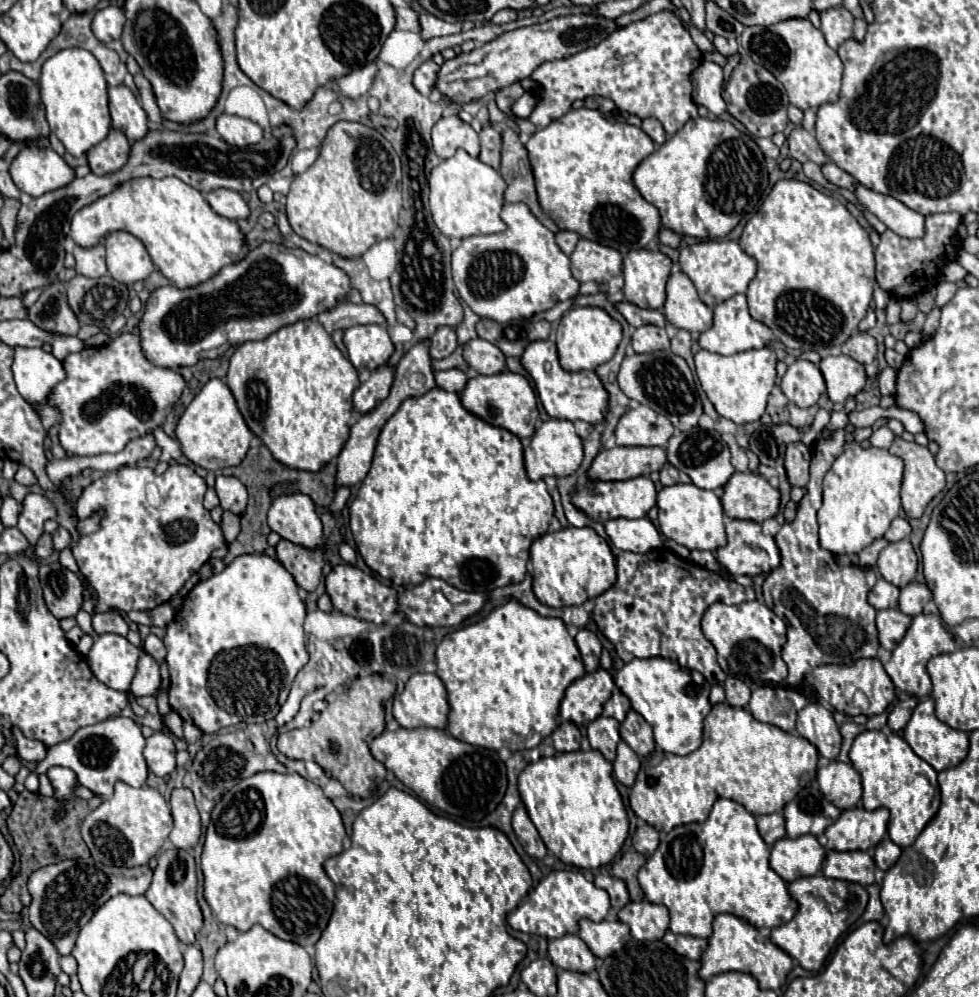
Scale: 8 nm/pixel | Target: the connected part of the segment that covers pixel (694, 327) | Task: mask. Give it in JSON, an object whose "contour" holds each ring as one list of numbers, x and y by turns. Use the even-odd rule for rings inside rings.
{"contour":[[671,274,663,314,669,324,687,332,705,332,713,324,713,310,699,300,693,282,683,274]]}

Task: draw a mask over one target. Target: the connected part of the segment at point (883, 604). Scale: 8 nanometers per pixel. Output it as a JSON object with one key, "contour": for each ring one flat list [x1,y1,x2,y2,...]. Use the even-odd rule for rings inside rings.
{"contour":[[879,578,877,584,873,586,873,590,869,592,869,604,875,610,897,608,897,600,899,600,899,588,883,578]]}

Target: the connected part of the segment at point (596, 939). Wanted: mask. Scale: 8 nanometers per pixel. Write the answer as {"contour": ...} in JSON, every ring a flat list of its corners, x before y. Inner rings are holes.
{"contour":[[581,920,579,938,589,946,589,950,597,958,607,958,623,948,623,944,631,938,631,932,627,924,623,924,621,920,603,920,603,922]]}

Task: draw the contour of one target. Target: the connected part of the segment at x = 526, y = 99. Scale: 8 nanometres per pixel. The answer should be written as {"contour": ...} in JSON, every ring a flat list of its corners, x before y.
{"contour":[[525,92,525,94,513,104,511,110,513,110,515,116,519,116,519,118,527,118,527,116,531,114,531,110,537,106,537,102,539,102,539,100,537,100,537,96,535,96,533,92]]}

